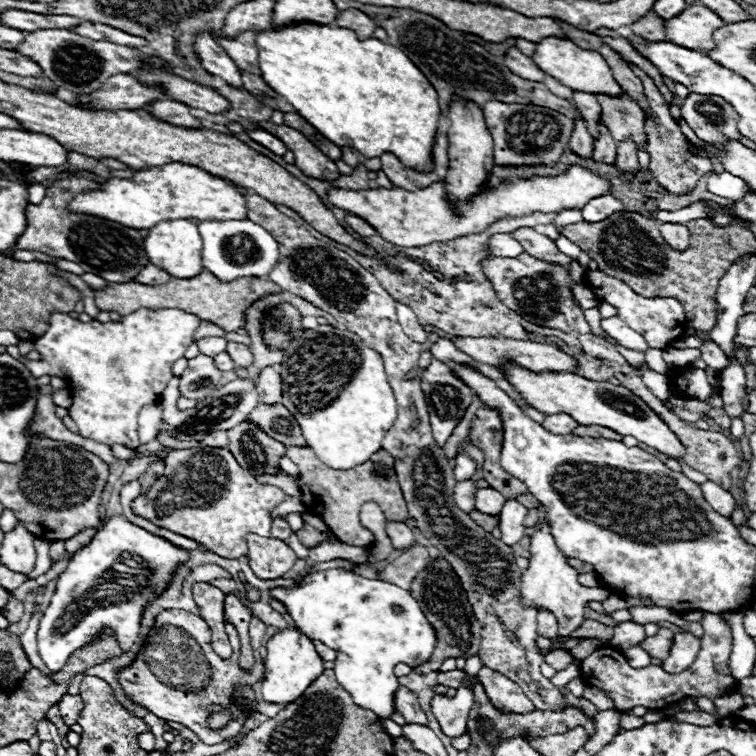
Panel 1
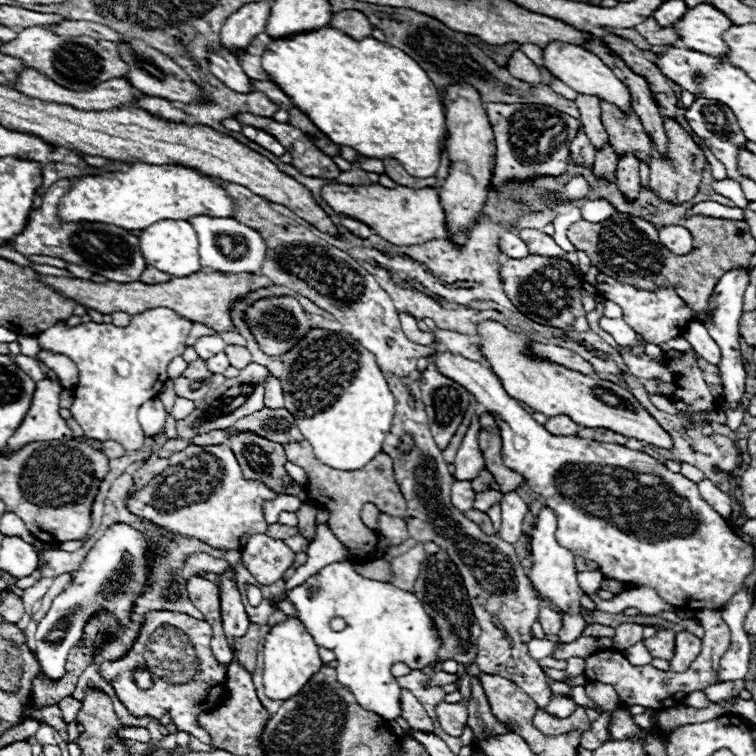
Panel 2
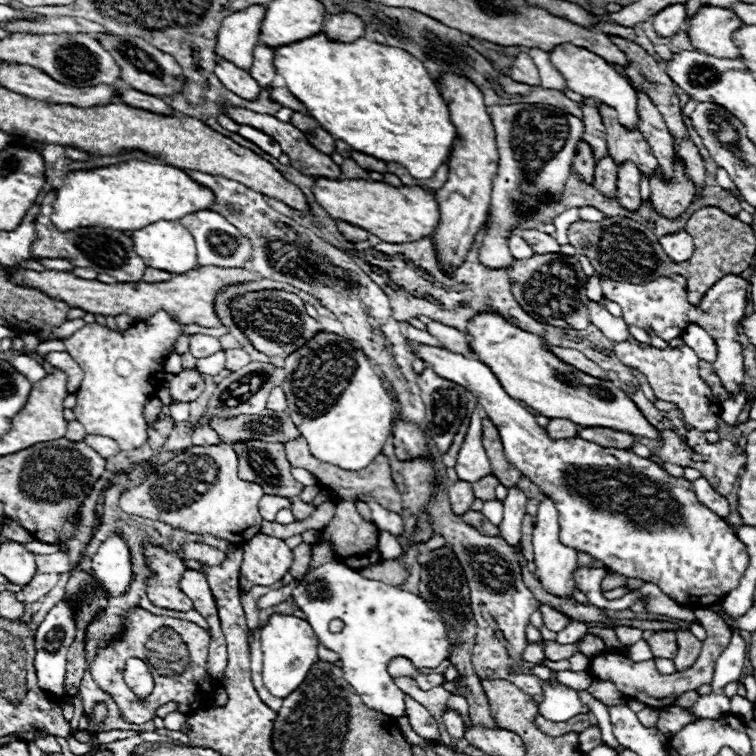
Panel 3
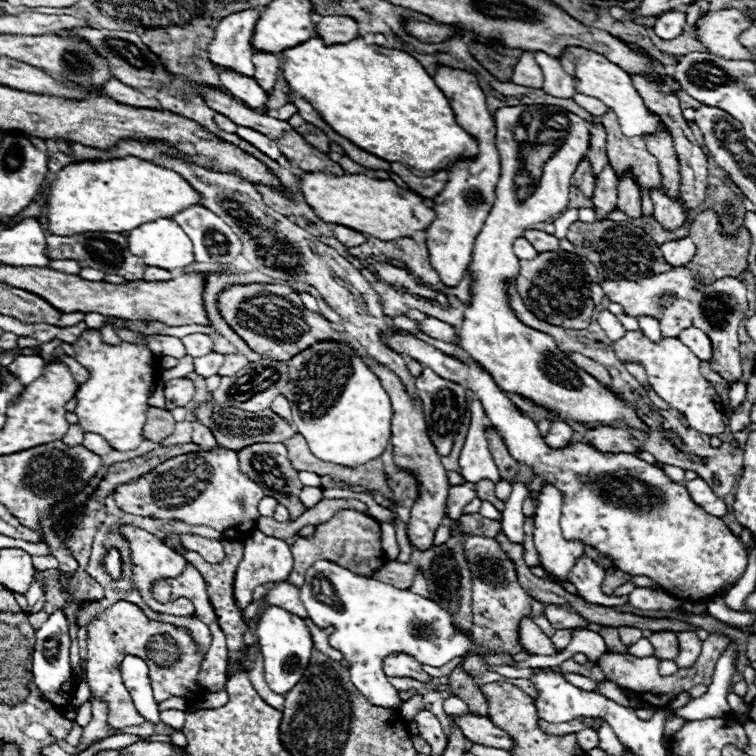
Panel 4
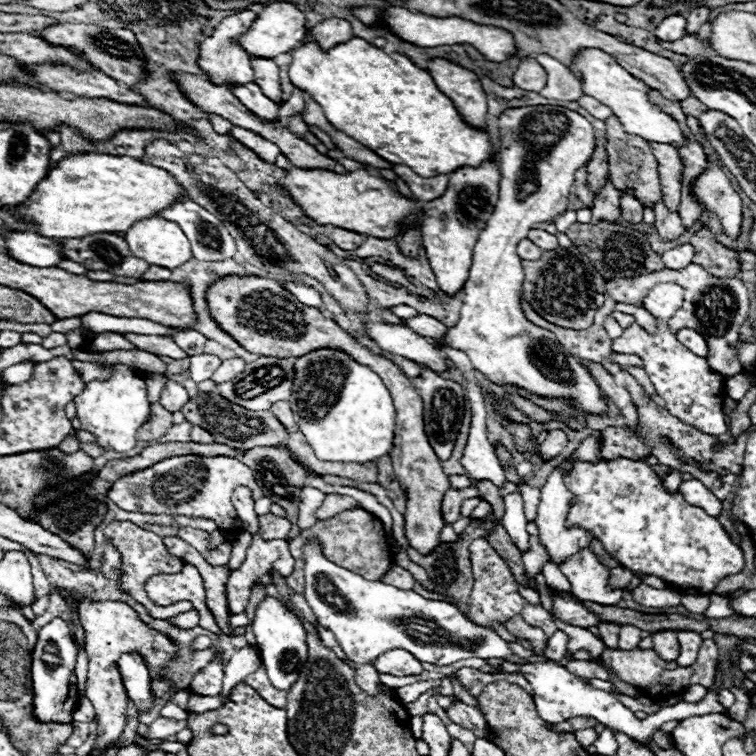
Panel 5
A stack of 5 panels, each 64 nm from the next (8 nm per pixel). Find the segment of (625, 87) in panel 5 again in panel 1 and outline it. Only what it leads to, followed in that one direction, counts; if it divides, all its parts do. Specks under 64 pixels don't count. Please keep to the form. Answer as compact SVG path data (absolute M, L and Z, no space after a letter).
M548 36L542 38L540 42L536 42L536 52L532 54L534 64L548 76L556 78L560 84L572 88L572 90L582 90L582 92L590 92L590 94L610 94L616 96L622 92L620 84L614 80L608 64L604 62L604 58L598 52L592 50L584 50L578 48L574 42L564 40L564 38L556 38L556 36Z

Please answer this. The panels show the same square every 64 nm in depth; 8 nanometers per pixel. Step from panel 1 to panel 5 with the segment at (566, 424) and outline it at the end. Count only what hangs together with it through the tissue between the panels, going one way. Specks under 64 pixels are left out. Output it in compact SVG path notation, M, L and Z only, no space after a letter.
M550 430L548 438L540 444L540 452L546 458L556 458L564 450L566 444L568 444L568 436L564 430Z

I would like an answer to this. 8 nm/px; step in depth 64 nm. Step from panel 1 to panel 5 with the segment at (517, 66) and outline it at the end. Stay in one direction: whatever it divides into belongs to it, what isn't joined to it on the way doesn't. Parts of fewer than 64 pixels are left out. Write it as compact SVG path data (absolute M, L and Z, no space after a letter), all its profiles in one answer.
M530 56L522 58L518 70L514 72L514 86L530 92L540 92L546 86L546 72L544 68Z

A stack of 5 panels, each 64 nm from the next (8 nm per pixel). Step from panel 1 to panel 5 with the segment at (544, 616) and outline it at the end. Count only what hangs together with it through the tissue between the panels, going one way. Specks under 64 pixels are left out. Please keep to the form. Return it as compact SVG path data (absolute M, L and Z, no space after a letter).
M558 598L558 600L554 600L552 614L558 620L562 620L562 622L566 622L570 626L580 626L580 628L598 626L598 622L600 622L592 612L588 612L582 604L578 604L572 598Z

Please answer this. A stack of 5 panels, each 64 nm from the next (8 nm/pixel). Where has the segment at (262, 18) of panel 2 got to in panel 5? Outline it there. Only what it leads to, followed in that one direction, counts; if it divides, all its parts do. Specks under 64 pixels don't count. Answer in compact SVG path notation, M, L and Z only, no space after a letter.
M242 10L232 16L226 16L214 28L212 36L206 38L204 44L200 46L200 68L204 72L208 72L208 76L212 78L214 84L218 84L218 82L236 82L236 84L254 82L254 70L250 64L250 56L238 42L240 36L244 36L248 32L248 28L254 20L256 20L256 12L252 12L252 10Z

